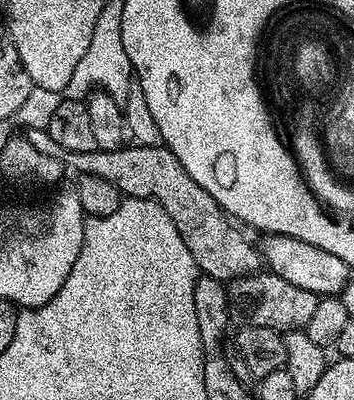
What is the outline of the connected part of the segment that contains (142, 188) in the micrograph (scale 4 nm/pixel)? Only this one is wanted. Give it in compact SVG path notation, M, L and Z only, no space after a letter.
M27 129L24 136L28 144L32 144L39 152L47 156L56 156L62 161L67 171L74 170L75 175L95 174L108 184L116 184L122 195L128 198L152 200L168 212L172 224L176 224L176 232L180 232L180 240L192 252L192 260L196 260L199 271L208 277L229 284L235 278L243 278L249 274L259 273L263 269L262 251L254 246L237 230L239 227L228 217L225 210L184 172L184 164L176 160L176 156L165 144L158 146L130 146L124 144L118 150L93 150L92 152L67 152L52 140L47 130Z

